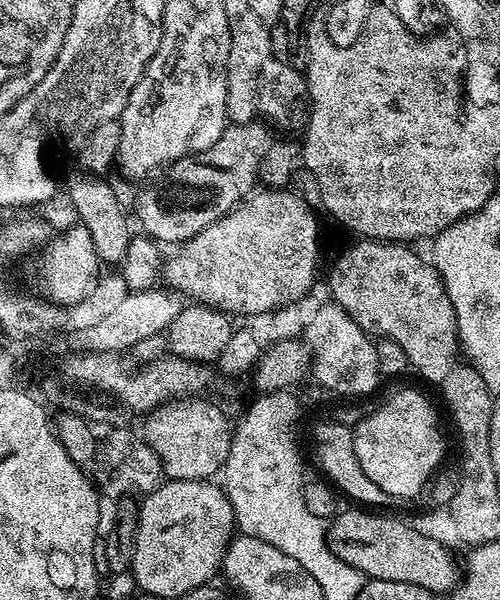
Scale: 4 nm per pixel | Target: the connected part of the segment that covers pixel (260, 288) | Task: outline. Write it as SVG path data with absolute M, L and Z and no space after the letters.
M259 189L215 225L195 233L182 251L182 255L173 255L163 263L163 279L174 292L233 317L250 317L301 301L318 282L321 227L308 201L300 199L293 189Z

